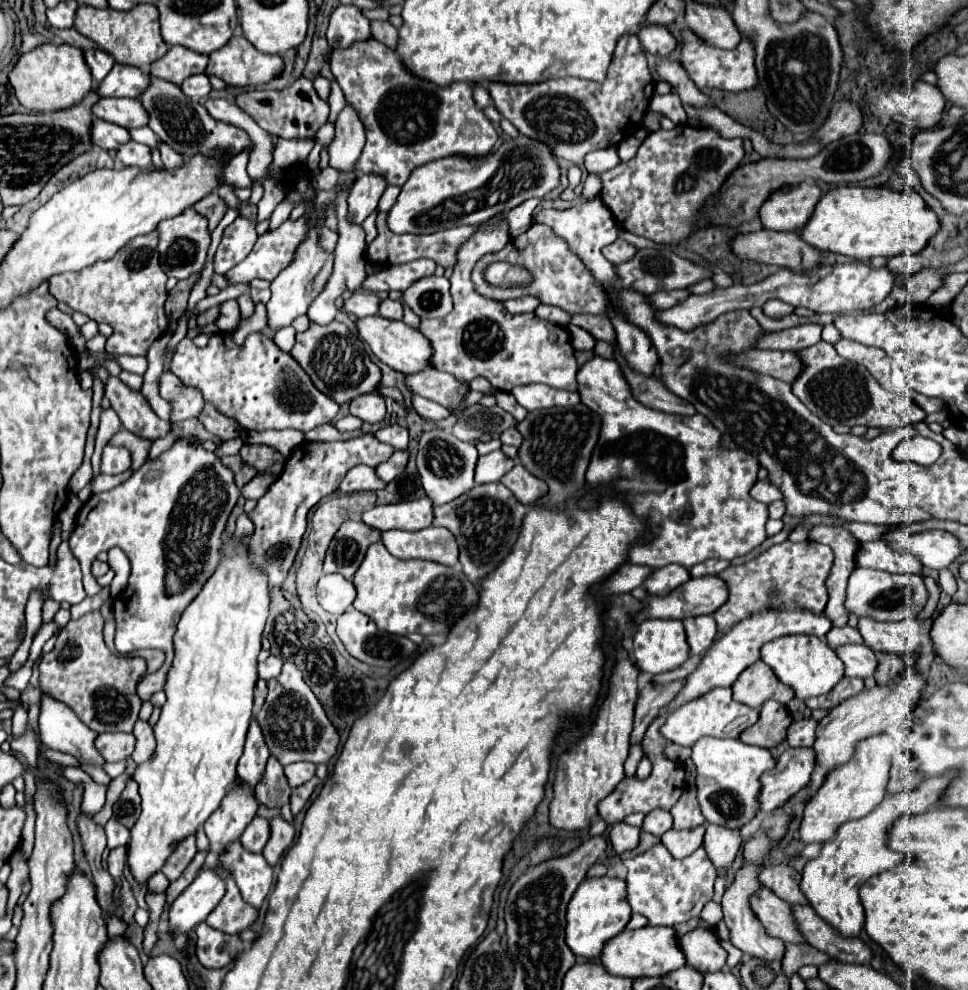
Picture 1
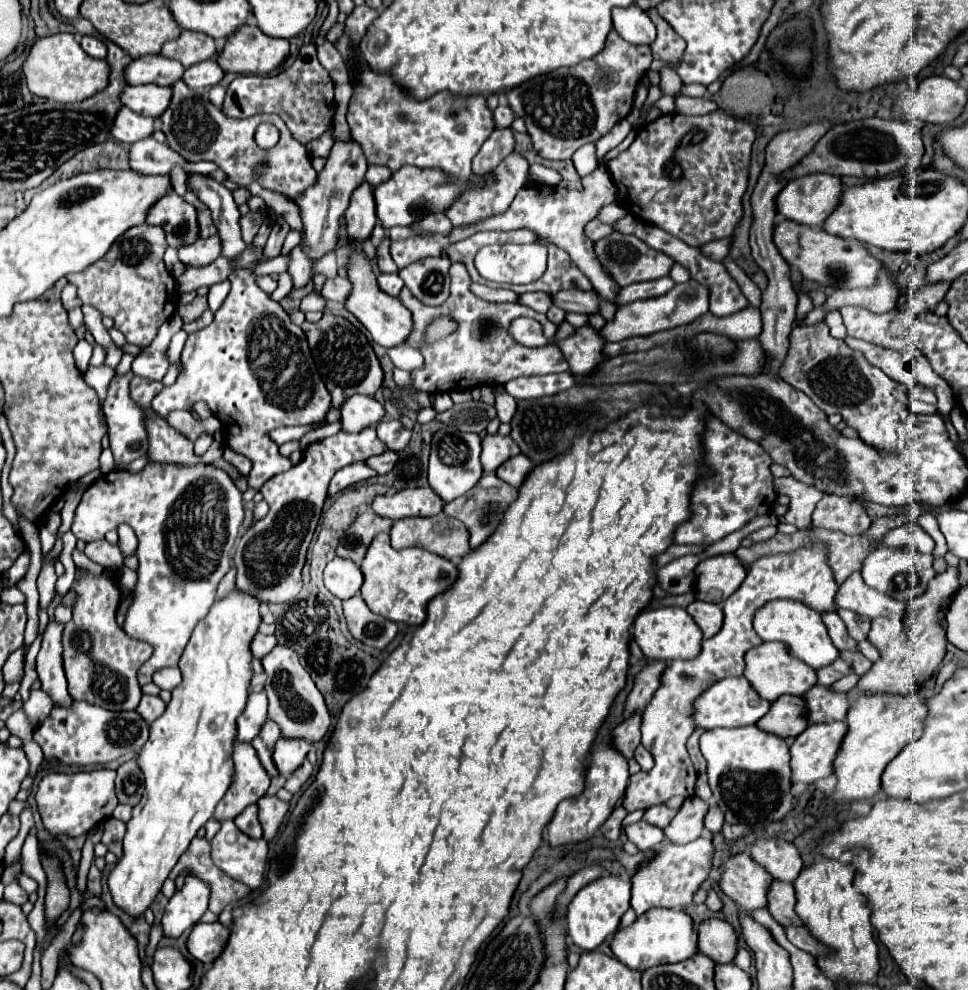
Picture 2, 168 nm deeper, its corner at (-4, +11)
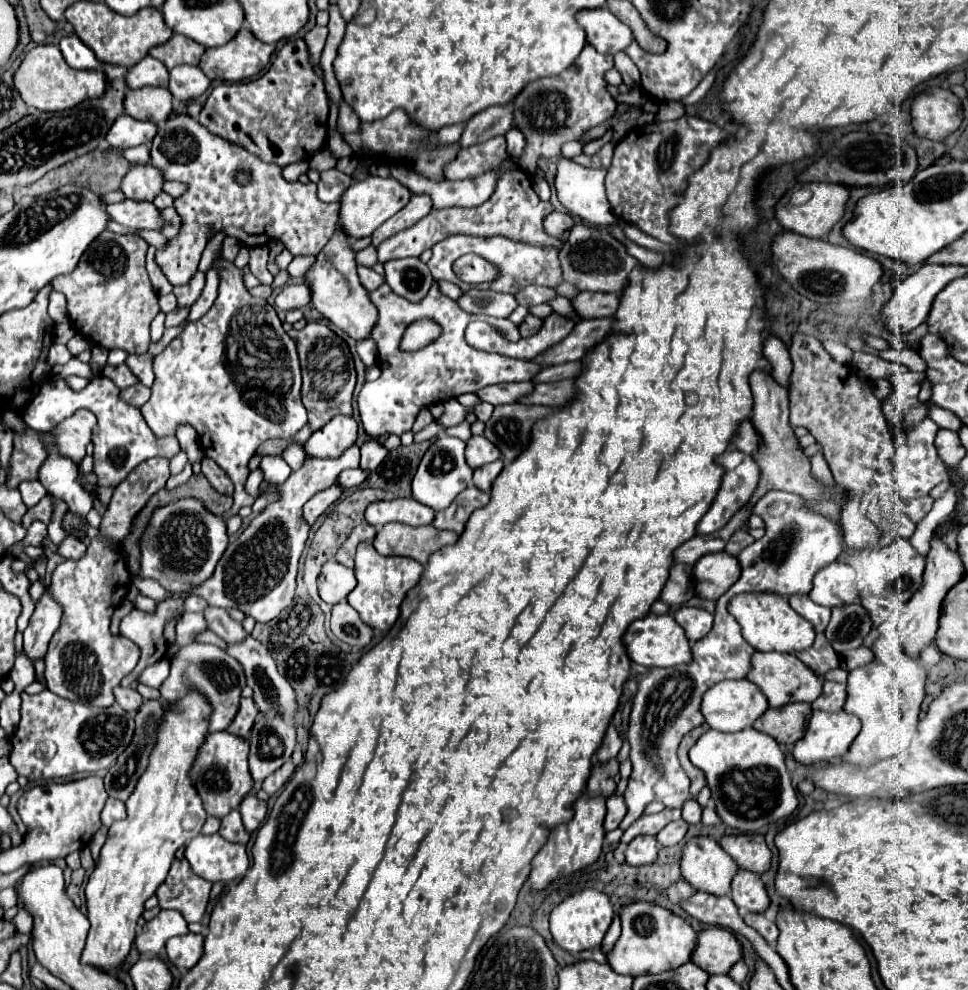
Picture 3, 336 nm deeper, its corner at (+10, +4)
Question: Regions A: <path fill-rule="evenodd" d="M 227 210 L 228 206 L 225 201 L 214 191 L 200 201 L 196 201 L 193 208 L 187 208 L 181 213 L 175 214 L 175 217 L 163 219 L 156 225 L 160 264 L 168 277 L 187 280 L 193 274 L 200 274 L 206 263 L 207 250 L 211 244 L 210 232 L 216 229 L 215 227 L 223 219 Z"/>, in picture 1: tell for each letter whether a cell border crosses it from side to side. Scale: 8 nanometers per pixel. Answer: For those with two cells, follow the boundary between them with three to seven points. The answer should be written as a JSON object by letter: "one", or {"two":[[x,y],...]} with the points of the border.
{"A":{"two":[[192,209],[206,220],[209,232]]}}

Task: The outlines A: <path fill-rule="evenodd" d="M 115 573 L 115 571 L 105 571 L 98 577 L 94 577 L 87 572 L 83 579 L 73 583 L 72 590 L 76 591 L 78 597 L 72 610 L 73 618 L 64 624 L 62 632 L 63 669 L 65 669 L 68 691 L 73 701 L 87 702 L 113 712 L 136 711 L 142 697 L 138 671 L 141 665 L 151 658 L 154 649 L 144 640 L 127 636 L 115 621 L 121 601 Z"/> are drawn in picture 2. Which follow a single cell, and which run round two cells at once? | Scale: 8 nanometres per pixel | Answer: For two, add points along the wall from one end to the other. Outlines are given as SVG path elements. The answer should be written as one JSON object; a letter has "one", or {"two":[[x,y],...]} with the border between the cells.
{"A":"one"}

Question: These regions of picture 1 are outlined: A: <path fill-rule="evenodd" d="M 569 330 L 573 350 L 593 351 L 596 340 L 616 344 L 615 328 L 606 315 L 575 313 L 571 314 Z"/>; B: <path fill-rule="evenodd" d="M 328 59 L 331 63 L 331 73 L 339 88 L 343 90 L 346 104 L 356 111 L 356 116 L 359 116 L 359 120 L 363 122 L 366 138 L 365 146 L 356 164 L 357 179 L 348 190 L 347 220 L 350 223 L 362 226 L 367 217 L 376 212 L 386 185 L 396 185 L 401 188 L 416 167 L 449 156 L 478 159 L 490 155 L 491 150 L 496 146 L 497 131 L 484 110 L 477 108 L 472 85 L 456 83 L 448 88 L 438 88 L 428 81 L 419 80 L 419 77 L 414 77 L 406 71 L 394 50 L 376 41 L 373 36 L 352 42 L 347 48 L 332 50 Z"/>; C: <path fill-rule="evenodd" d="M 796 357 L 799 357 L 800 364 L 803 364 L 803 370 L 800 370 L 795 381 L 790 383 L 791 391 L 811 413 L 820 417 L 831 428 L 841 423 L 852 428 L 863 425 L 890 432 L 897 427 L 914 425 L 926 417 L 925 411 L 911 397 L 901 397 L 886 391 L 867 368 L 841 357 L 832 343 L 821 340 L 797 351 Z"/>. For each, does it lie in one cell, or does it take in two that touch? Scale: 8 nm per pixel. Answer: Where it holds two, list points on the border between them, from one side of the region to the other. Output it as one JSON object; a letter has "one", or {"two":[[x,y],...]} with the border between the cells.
{"A":{"two":[[570,324],[572,323],[583,328],[596,339]]},"B":{"two":[[358,174],[378,175],[388,183]]},"C":"one"}

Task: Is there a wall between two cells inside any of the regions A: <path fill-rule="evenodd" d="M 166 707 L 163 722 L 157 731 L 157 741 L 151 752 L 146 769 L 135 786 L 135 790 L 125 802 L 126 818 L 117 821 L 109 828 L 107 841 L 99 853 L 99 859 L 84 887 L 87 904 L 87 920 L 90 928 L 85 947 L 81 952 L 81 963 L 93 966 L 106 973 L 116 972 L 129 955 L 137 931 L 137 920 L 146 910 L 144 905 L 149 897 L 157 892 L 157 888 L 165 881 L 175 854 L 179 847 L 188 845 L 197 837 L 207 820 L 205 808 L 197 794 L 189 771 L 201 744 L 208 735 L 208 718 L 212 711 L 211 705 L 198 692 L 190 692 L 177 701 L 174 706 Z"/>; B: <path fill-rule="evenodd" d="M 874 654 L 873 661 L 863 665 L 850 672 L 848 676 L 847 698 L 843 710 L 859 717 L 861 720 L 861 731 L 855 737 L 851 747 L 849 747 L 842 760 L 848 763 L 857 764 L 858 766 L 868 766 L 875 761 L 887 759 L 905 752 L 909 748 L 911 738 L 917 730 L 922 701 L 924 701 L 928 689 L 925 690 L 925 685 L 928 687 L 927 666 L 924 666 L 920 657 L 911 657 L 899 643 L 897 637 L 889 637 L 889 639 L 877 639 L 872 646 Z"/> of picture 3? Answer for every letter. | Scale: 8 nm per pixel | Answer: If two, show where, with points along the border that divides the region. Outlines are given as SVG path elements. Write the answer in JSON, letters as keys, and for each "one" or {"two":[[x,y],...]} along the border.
{"A":"one","B":"one"}

